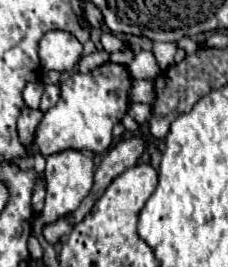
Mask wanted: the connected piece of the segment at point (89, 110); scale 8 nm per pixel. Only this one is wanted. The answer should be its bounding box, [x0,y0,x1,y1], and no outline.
[32,63,130,157]

